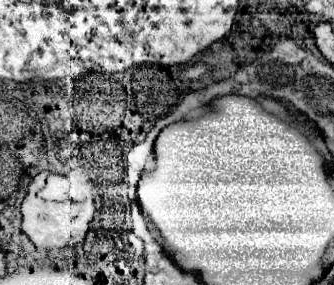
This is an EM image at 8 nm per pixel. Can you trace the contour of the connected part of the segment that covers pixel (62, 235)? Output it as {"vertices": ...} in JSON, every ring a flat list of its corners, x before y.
{"vertices":[[41,172,35,176,29,184,29,192,21,204,23,214,23,232,29,236,29,240,43,250,51,248,65,248,65,246,79,246,85,240,85,234,89,230,89,224,95,214,95,206,91,204,89,210,85,210,85,200,67,200,67,202,49,202,37,196,37,192,45,184,47,172]]}

